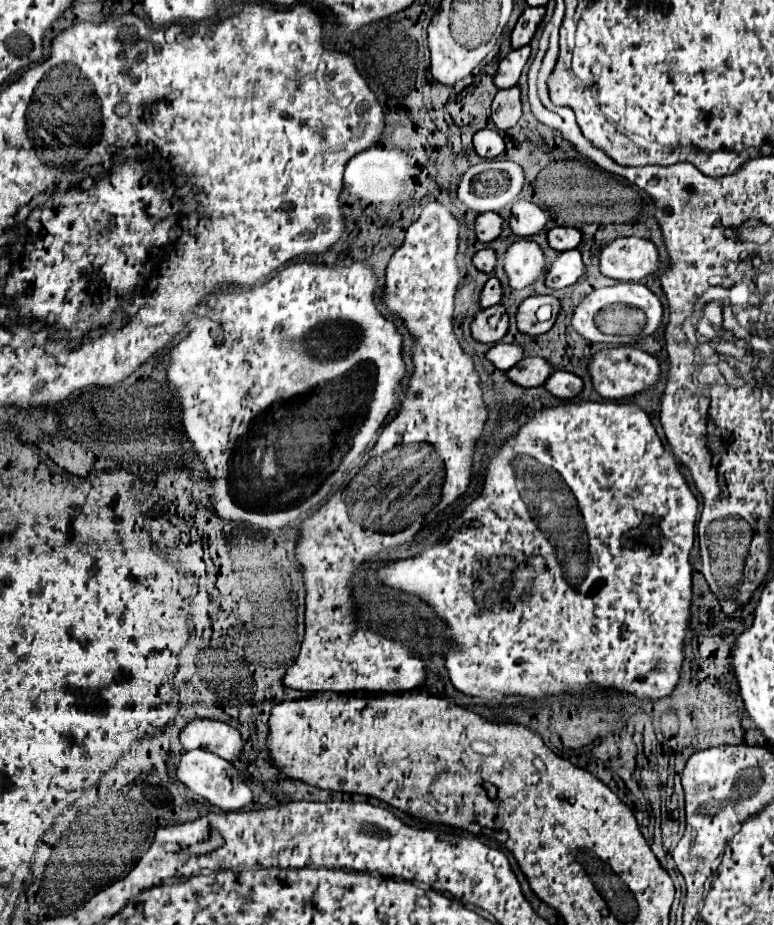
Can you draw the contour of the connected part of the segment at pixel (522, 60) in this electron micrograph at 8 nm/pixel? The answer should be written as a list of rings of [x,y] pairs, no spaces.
[[[522,46],[518,50],[512,50],[508,56],[504,56],[498,64],[498,70],[494,74],[494,86],[498,90],[502,88],[512,88],[516,86],[520,74],[522,74],[522,68],[526,64],[530,56],[530,46]]]

